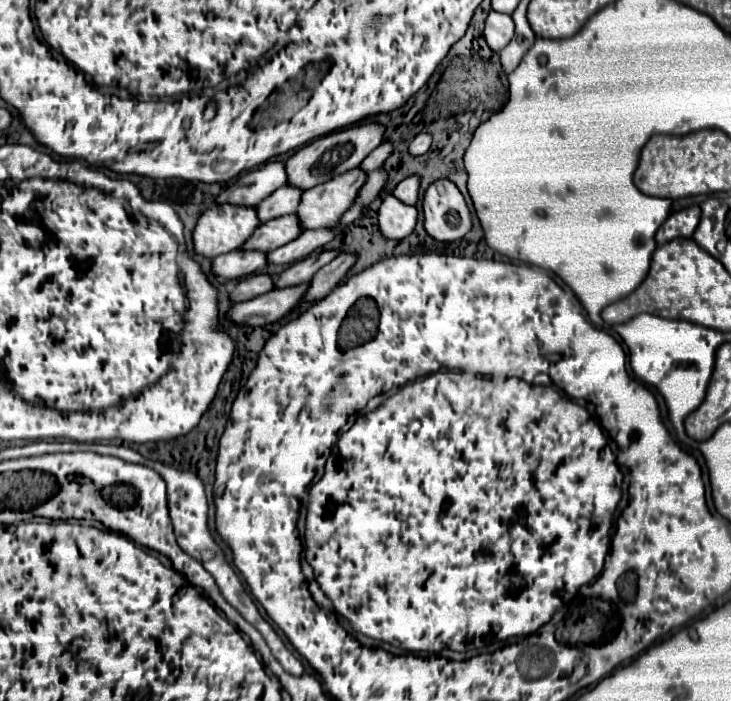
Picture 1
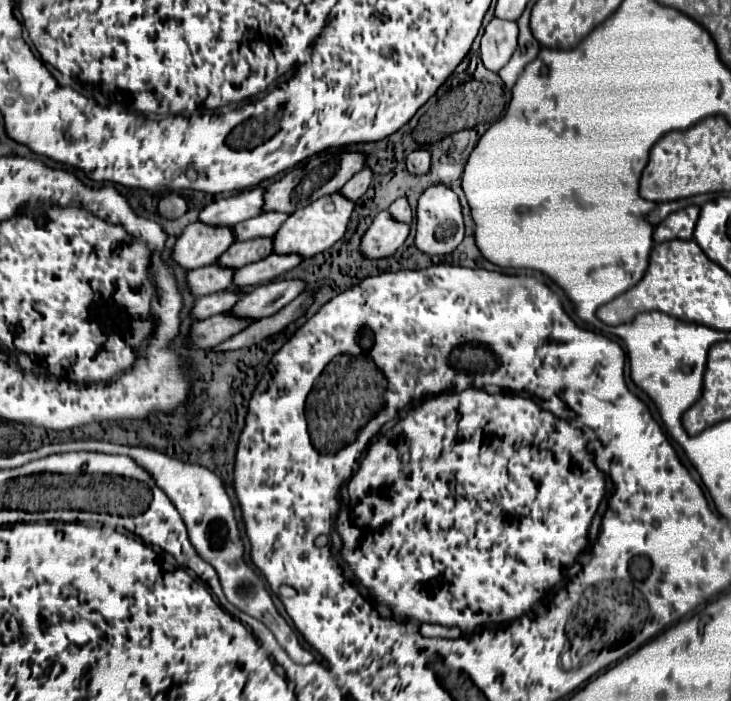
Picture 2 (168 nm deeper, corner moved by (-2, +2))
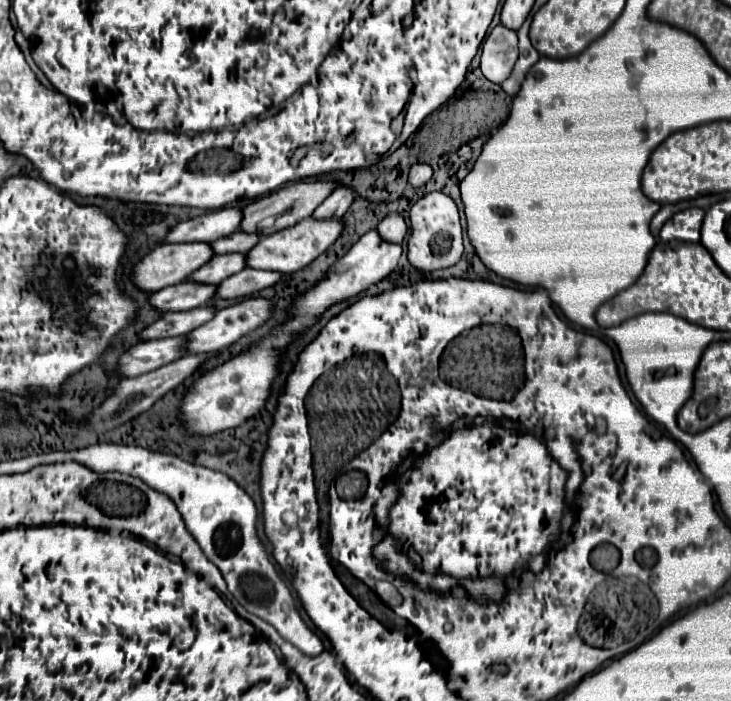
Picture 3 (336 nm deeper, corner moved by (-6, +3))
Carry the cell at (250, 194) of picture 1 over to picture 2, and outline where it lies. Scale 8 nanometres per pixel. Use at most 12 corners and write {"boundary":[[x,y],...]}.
{"boundary":[[266,188],[220,198],[200,222],[236,226],[262,212]]}

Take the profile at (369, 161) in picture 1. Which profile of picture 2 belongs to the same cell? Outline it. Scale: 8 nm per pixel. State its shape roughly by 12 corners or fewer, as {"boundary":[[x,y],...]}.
{"boundary":[[364,166],[340,190],[358,200],[372,182],[372,168]]}

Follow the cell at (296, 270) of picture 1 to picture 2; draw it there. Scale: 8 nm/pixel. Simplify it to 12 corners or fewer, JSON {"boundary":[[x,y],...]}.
{"boundary":[[306,280],[256,286],[232,308],[254,320],[272,316],[306,288]]}

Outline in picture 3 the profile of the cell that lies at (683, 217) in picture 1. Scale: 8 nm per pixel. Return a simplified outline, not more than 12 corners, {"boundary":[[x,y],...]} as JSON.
{"boundary":[[692,207],[668,219],[662,241],[700,241],[704,209]]}

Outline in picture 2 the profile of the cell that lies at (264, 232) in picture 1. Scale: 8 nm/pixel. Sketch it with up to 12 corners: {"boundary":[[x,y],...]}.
{"boundary":[[274,238],[234,242],[218,260],[242,268],[274,252]]}

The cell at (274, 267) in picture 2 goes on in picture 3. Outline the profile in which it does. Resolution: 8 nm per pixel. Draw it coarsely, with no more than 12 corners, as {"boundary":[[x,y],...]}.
{"boundary":[[242,269],[216,287],[220,299],[240,299],[272,287],[282,275]]}

